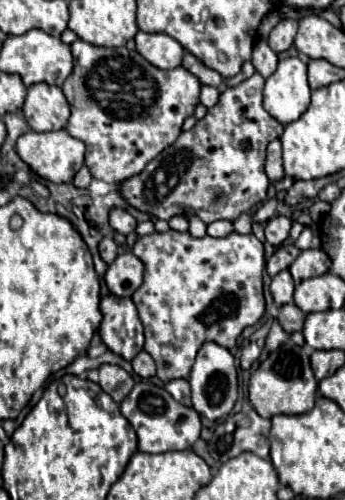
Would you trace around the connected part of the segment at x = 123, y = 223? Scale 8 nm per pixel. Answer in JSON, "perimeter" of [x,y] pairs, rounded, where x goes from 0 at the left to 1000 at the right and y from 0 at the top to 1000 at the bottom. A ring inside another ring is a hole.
{"perimeter":[[[328,414],[328,418],[322,418],[322,426],[316,426],[316,446],[322,446],[322,454],[328,454],[333,462],[345,462],[345,466],[357,466],[357,470],[391,462],[391,450],[397,450],[391,434],[374,430],[362,418],[345,418],[345,414]]]}

